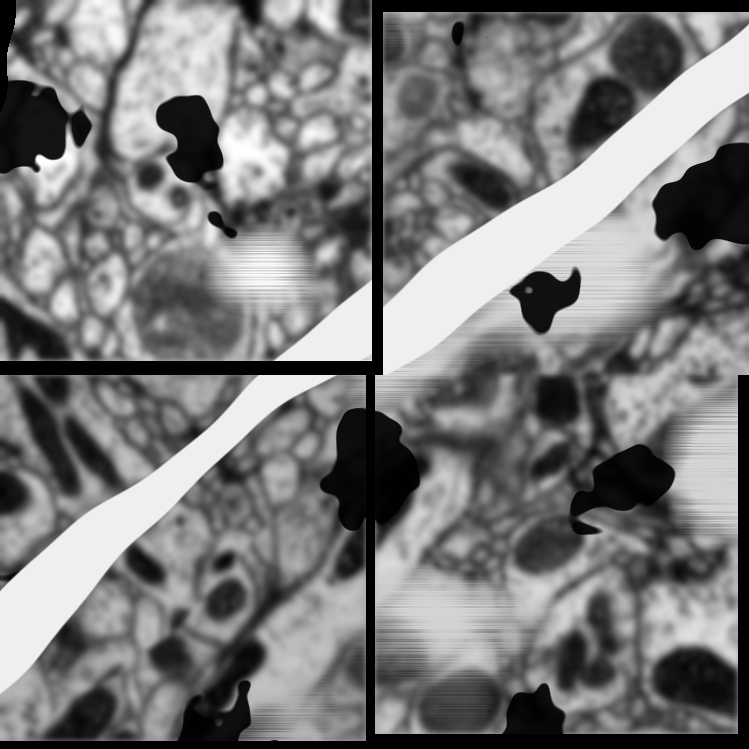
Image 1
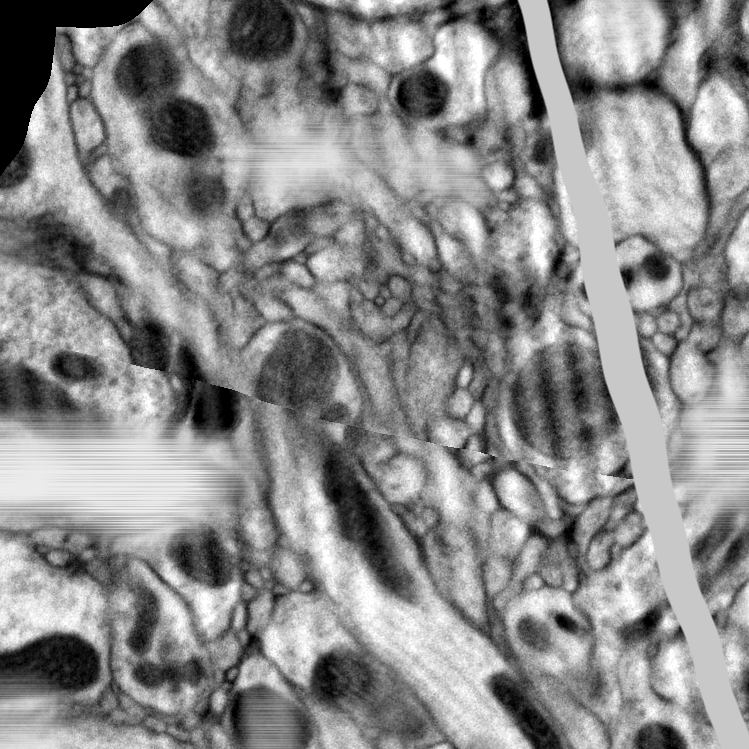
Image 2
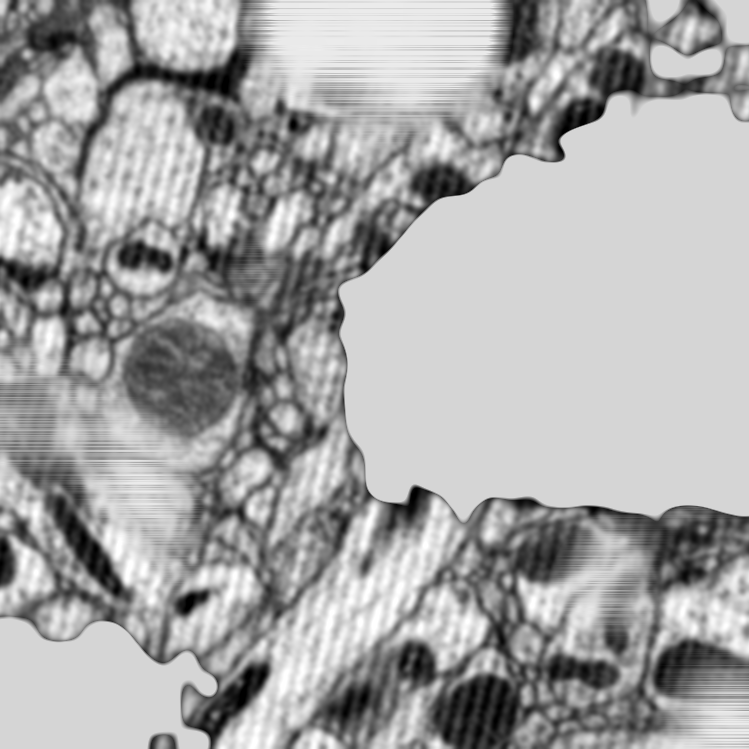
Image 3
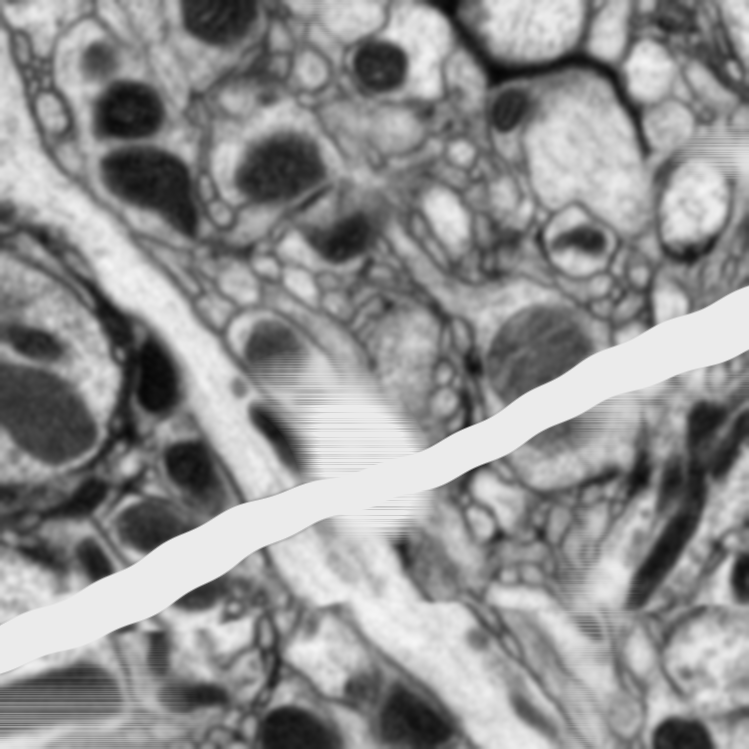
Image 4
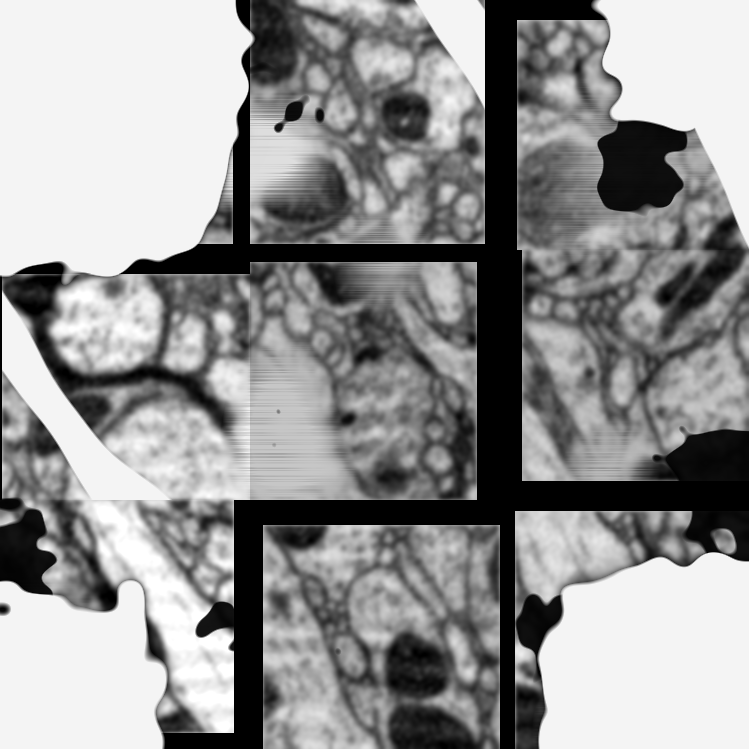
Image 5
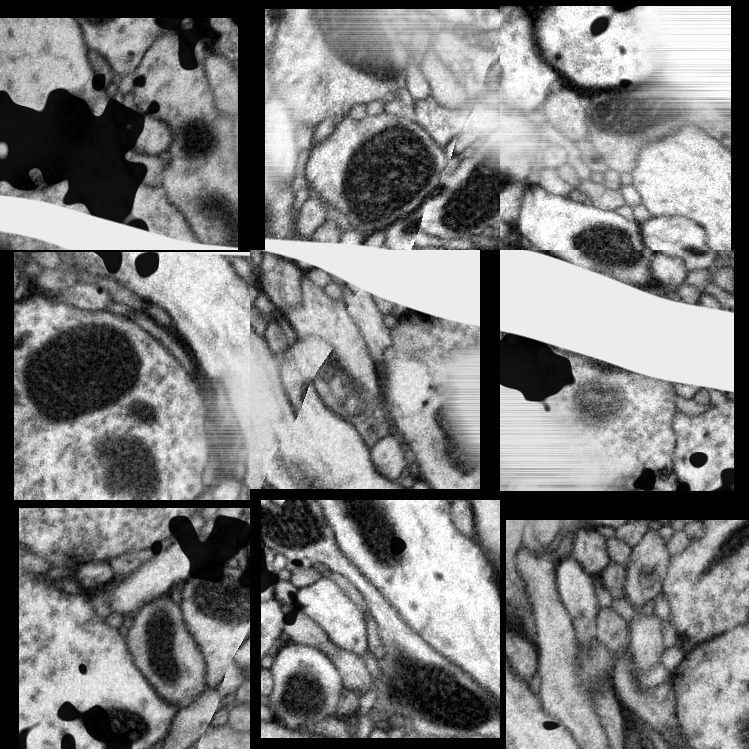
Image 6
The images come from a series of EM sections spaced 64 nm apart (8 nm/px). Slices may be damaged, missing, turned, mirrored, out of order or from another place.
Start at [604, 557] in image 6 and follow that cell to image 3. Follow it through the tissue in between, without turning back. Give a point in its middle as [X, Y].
[252, 468]

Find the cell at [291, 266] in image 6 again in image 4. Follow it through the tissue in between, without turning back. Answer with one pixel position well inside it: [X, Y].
[239, 283]

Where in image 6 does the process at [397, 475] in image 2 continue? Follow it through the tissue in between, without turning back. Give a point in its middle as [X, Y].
[390, 458]

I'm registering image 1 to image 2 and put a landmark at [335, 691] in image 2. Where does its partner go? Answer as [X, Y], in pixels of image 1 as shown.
[402, 665]

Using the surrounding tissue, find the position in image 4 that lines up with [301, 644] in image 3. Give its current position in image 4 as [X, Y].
[472, 662]

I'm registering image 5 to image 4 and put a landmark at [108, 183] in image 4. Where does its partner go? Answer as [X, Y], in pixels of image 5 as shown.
[398, 742]

